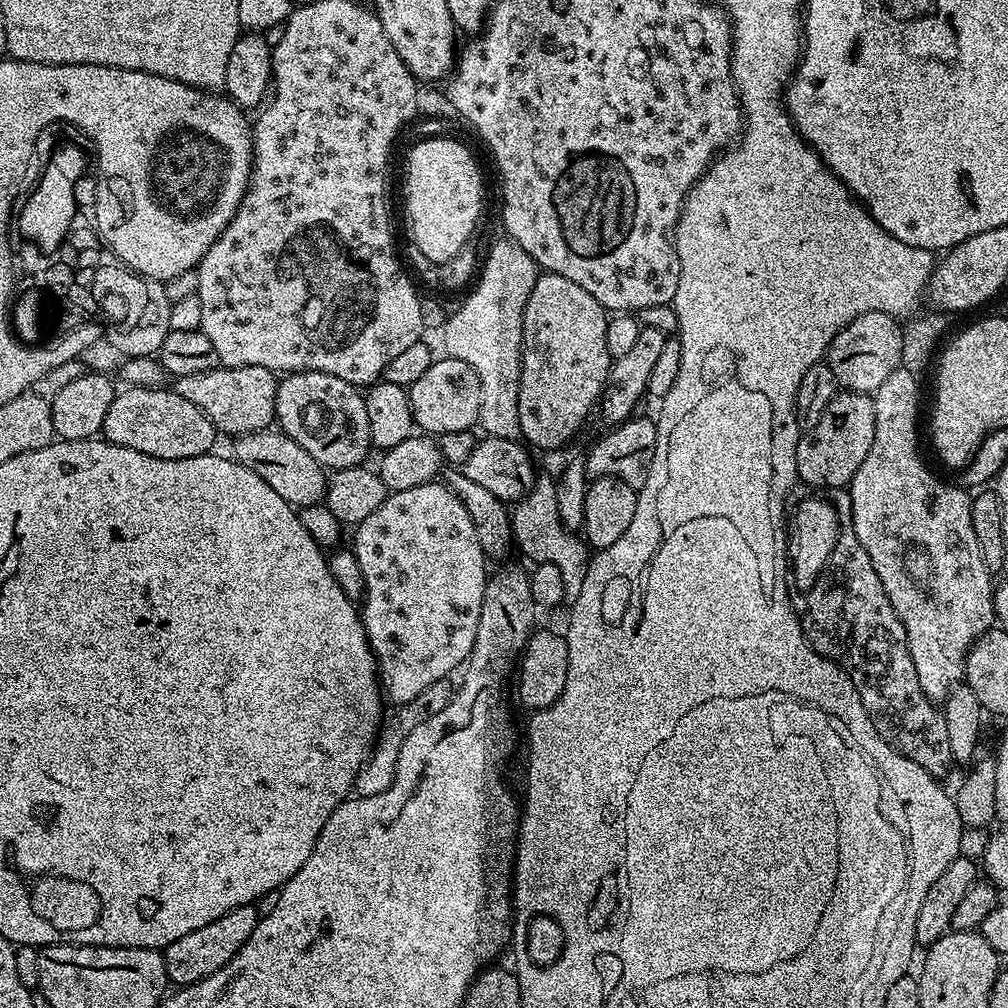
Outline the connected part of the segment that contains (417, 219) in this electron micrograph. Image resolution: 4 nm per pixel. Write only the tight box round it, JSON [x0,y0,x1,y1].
[404,134,484,266]

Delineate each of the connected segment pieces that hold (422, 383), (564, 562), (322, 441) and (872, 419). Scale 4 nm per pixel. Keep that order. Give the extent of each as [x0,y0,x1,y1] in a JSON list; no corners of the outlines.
[[408,355,482,434],[513,488,592,606],[275,372,372,470],[796,391,876,488]]

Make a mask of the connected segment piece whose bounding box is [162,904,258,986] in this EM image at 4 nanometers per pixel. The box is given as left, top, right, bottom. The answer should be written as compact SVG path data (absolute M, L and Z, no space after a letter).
M256 904L231 908L222 918L210 922L210 926L202 926L202 930L190 930L190 934L178 938L178 942L169 944L162 952L169 981L176 986L193 984L222 970L222 966L226 966L226 962L230 962L230 958L234 958L234 954L242 950L246 938L254 934L254 926L258 919L256 910Z

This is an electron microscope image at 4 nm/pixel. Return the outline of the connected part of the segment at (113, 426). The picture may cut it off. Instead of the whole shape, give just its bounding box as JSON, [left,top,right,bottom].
[102,387,218,460]

